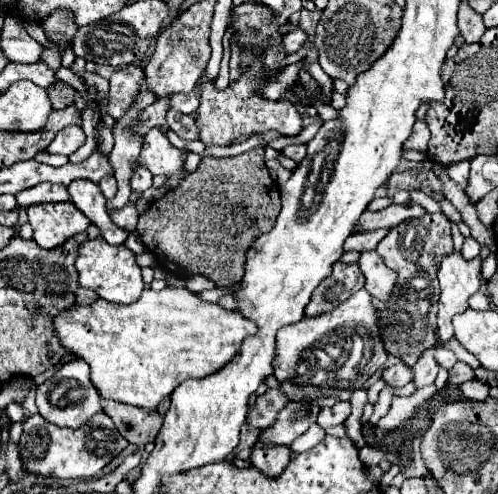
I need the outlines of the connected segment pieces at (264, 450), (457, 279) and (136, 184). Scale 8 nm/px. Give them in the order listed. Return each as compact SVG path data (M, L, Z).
M260 439L252 445L250 453L252 465L270 477L282 473L282 469L290 463L290 457L292 457L290 445L262 445Z
M462 251L446 255L438 269L440 299L438 299L438 331L442 339L454 337L452 317L468 309L468 297L480 289L482 257L464 259Z
M134 163L134 173L130 177L130 185L134 191L146 191L152 185L152 173L148 169L142 169L142 165Z

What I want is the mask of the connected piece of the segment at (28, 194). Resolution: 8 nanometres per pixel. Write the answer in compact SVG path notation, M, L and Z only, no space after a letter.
M40 183L34 185L34 189L24 189L22 193L16 195L20 207L30 207L40 203L60 203L68 199L70 199L68 189L64 185L54 185L54 183Z

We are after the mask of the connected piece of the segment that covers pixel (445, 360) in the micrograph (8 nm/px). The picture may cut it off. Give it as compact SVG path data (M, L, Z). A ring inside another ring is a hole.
M440 346L437 347L435 357L440 367L444 367L444 369L452 369L452 367L454 367L454 363L458 361L458 357L454 355L454 351L448 351L448 349Z

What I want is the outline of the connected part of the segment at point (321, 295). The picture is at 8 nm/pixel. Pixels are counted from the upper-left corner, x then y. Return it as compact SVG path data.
M334 263L334 273L318 285L314 291L314 297L310 299L310 305L306 307L306 317L320 315L322 311L332 311L336 305L346 301L352 293L364 287L362 271L358 269L358 263Z

